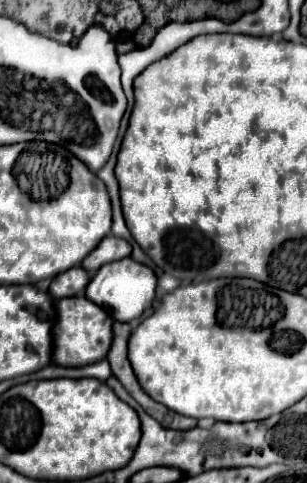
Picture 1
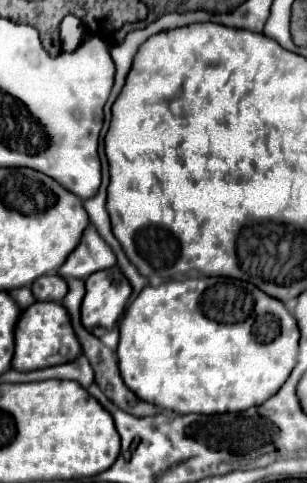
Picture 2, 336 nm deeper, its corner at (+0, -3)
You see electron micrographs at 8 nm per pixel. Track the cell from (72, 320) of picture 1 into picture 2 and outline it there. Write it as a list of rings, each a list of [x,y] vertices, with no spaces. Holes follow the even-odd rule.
[[[34,302],[28,306],[14,330],[16,338],[16,350],[12,358],[12,368],[30,372],[40,370],[48,366],[58,366],[60,358],[74,360],[82,356],[82,346],[78,346],[78,338],[74,338],[74,330],[70,326],[70,314],[66,314],[66,308],[58,302]]]

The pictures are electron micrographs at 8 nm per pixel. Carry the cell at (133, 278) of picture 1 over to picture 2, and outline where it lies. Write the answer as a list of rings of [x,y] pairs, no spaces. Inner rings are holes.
[[[118,266],[90,274],[82,302],[82,324],[86,330],[98,338],[108,334],[124,312],[130,294],[132,286]]]

